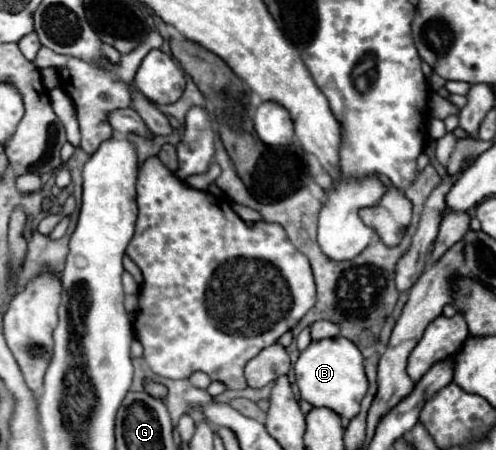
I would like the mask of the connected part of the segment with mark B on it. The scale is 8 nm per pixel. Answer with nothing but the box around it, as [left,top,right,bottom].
[295,337,367,421]

